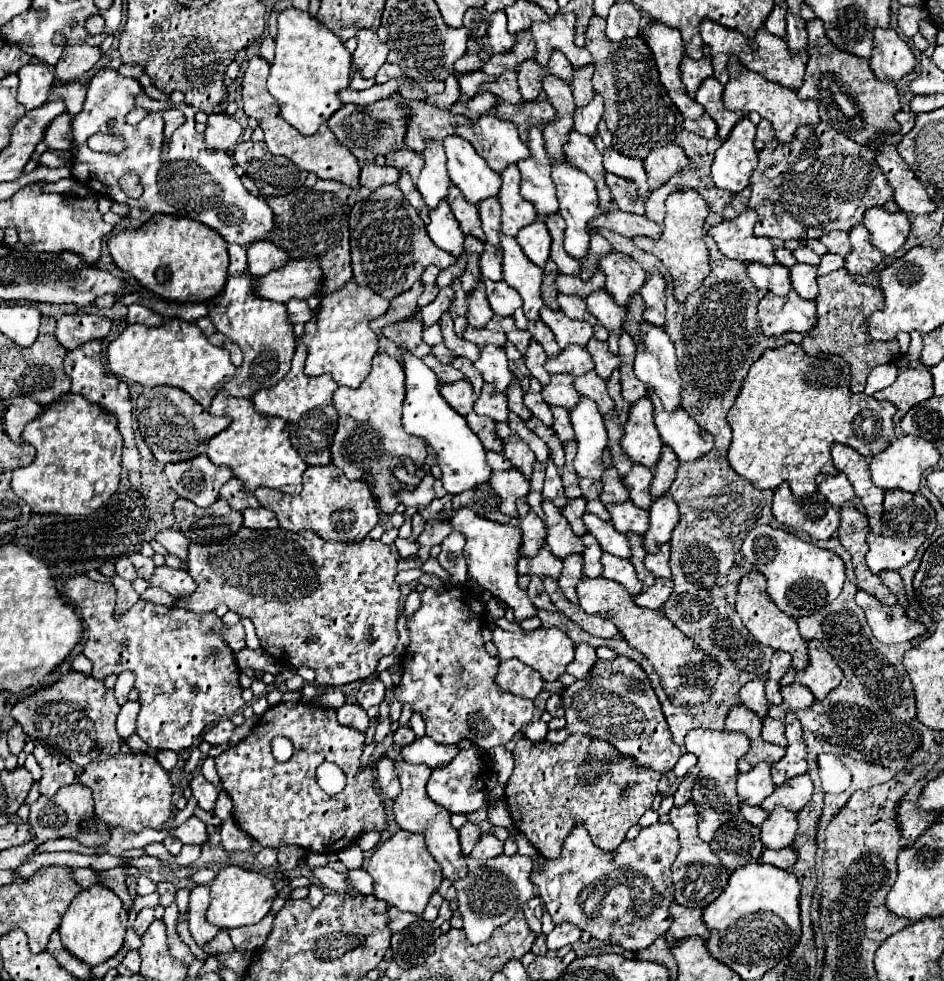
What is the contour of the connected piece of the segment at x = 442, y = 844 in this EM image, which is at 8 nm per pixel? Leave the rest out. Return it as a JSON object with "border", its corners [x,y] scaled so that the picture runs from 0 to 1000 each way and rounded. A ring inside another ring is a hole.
{"border":[[[429,776],[418,778],[418,784],[421,784],[421,790],[423,790],[423,796],[425,796],[425,810],[416,819],[418,837],[429,847],[450,851],[450,857],[452,857],[457,872],[463,876],[463,880],[469,886],[469,894],[476,896],[478,900],[482,900],[486,894],[495,892],[495,882],[490,880],[486,849],[484,849],[484,845],[480,845],[480,841],[476,837],[476,833],[478,833],[476,827],[471,827],[469,823],[459,819],[454,814],[452,806],[450,806],[452,794],[457,792],[457,784],[452,784],[452,780],[435,780],[435,778],[429,778]]]}

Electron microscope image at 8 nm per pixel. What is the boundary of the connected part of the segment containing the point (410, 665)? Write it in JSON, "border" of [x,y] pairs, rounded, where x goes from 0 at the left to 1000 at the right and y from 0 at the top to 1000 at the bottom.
{"border":[[[476,598],[467,604],[461,600],[450,600],[446,604],[446,619],[431,631],[433,643],[433,660],[429,662],[425,680],[427,690],[418,702],[418,710],[425,719],[433,719],[440,727],[444,727],[452,739],[452,751],[463,757],[486,757],[488,753],[501,755],[512,766],[520,761],[539,757],[565,731],[565,715],[533,704],[524,696],[524,684],[529,682],[529,672],[520,670],[512,660],[512,629],[514,617],[497,598]]]}

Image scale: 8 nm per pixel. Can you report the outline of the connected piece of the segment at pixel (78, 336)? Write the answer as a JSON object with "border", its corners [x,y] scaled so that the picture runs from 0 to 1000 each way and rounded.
{"border":[[[67,321],[60,325],[60,348],[71,356],[79,356],[96,346],[111,346],[120,325],[109,321]]]}

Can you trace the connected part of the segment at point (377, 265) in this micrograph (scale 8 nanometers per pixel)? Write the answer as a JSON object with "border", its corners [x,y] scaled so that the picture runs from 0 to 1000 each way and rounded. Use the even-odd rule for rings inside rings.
{"border":[[[421,189],[401,191],[389,205],[376,207],[370,219],[370,231],[374,282],[378,288],[393,293],[399,301],[406,301],[406,305],[416,305],[418,301],[433,297],[454,270],[463,270],[465,274],[482,270],[480,260],[474,260],[452,244],[448,223]]]}

